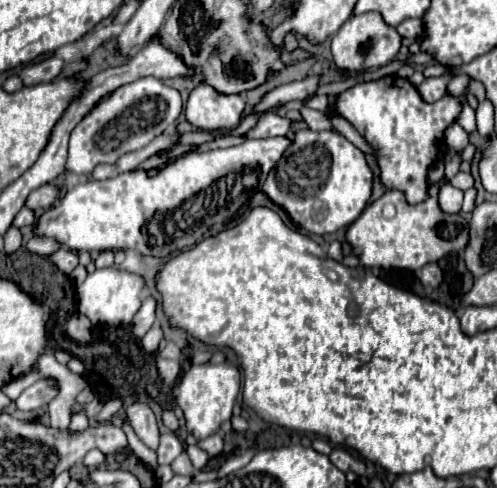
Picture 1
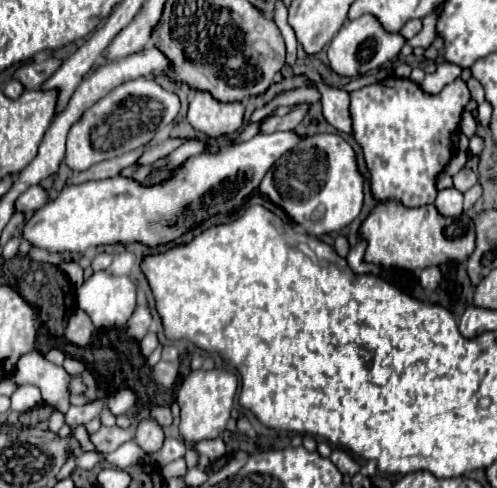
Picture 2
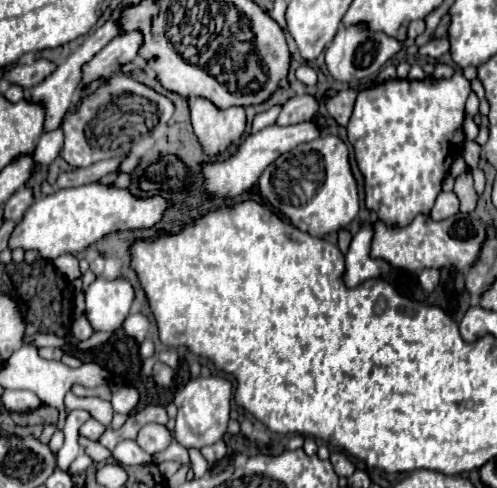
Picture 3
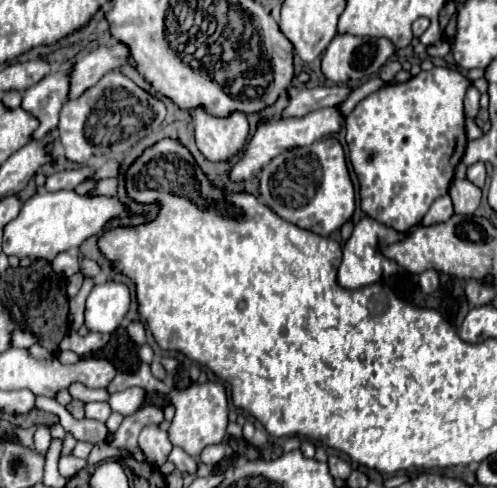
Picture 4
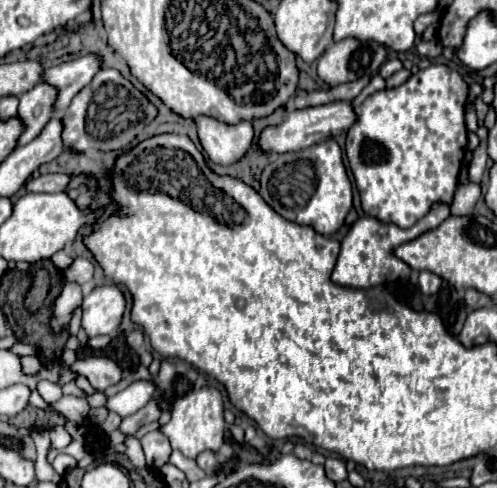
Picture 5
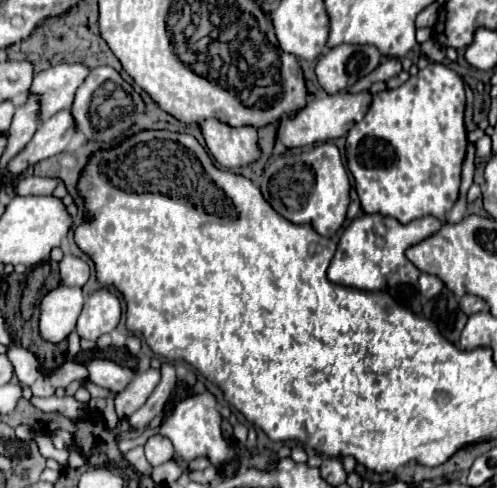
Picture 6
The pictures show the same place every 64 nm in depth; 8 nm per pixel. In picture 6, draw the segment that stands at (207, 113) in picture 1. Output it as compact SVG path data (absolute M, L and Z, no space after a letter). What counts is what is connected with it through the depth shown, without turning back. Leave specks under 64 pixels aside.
M214 118L200 124L202 136L210 156L224 168L240 168L258 158L256 128L252 126L228 126Z

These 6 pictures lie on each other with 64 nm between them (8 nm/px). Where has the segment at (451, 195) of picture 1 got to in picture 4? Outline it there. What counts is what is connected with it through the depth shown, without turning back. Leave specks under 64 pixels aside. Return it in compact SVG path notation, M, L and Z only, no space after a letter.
M450 194L440 196L432 208L428 210L428 214L422 218L422 224L438 224L438 222L446 222L450 216L454 214L454 202L450 198Z

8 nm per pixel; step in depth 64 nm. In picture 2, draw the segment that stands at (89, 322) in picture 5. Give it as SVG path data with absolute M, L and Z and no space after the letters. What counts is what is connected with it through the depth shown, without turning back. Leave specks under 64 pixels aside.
M94 272L78 288L78 306L90 316L96 328L120 328L136 310L136 282L130 276L114 276L110 272Z

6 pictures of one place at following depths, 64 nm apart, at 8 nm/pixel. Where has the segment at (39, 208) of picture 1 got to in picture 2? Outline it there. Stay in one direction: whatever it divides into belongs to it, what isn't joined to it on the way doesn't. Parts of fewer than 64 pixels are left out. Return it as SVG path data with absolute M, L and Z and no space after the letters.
M30 186L16 202L16 210L24 212L26 216L32 216L32 212L36 212L36 208L42 208L48 202L48 190L44 190L42 186Z

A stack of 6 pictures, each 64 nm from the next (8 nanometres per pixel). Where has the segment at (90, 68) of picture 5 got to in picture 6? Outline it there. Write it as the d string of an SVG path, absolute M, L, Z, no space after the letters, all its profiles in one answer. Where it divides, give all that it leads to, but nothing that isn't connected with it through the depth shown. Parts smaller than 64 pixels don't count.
M74 62L74 64L52 66L52 68L38 72L34 76L30 92L40 94L40 104L42 104L40 118L42 118L42 122L48 120L50 116L54 116L56 112L72 106L74 92L86 80L88 72L90 72L88 66Z

